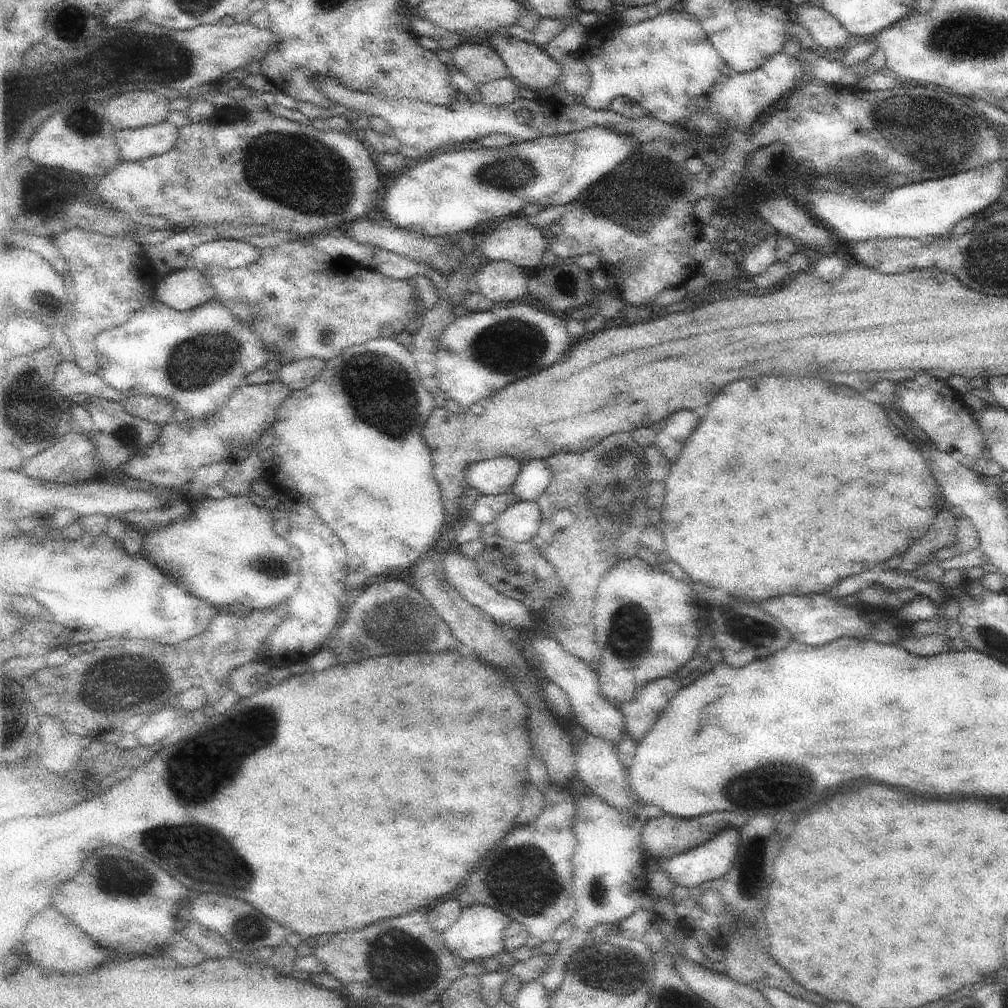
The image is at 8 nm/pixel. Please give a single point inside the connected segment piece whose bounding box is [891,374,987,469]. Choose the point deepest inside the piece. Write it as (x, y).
(940, 411)

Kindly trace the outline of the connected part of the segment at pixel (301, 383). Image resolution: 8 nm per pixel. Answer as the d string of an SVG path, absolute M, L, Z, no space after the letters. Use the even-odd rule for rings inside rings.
M312 357L300 359L282 365L278 371L278 378L292 390L305 389L310 386L325 369L325 362Z

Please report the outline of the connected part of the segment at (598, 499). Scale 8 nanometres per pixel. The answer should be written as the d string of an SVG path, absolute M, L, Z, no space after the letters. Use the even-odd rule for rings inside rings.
M626 431L607 436L601 442L600 448L590 448L586 452L558 452L546 459L553 475L548 488L536 500L541 510L541 525L532 541L516 542L495 533L483 539L484 550L474 558L482 578L504 596L516 598L532 610L542 610L554 602L552 608L542 614L542 620L560 644L596 674L602 660L593 619L598 585L614 564L637 555L638 543L653 515L647 497L651 480L647 473L645 447L638 445ZM562 508L574 514L574 522L566 530L556 530L553 520Z

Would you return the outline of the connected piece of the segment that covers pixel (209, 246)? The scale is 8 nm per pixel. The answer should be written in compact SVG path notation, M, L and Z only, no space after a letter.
M214 239L198 245L198 248L194 249L189 259L192 266L200 269L211 268L212 266L221 269L235 269L252 264L260 256L260 252L261 249L236 239Z

